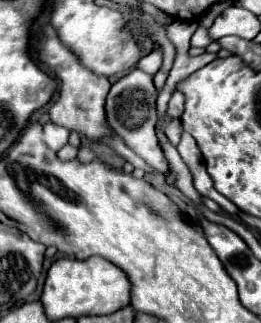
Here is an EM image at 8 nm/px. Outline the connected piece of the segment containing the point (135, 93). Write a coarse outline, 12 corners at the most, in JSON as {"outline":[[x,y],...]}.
{"outline":[[134,69],[106,97],[106,119],[162,173],[152,75]]}

